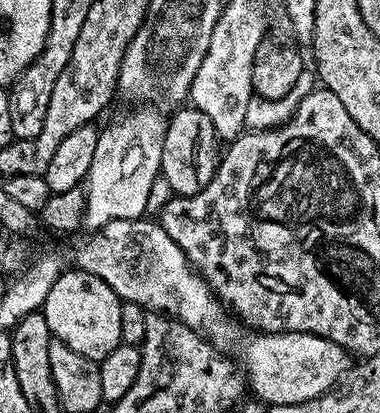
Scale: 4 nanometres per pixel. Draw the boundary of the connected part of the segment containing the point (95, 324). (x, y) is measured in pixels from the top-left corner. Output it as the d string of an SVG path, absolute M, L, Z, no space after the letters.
M72 267L61 273L54 287L50 287L50 295L46 295L42 312L55 340L66 343L70 351L78 351L78 355L99 363L102 359L106 359L106 355L110 355L110 351L114 351L114 347L122 344L120 340L122 335L120 302L120 296L102 279L98 279L98 275L90 275L86 271Z

